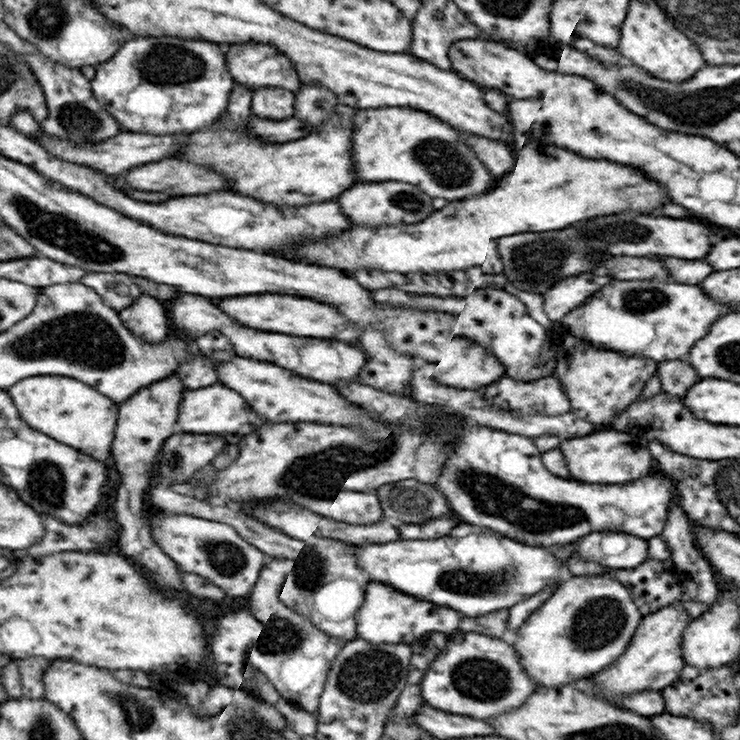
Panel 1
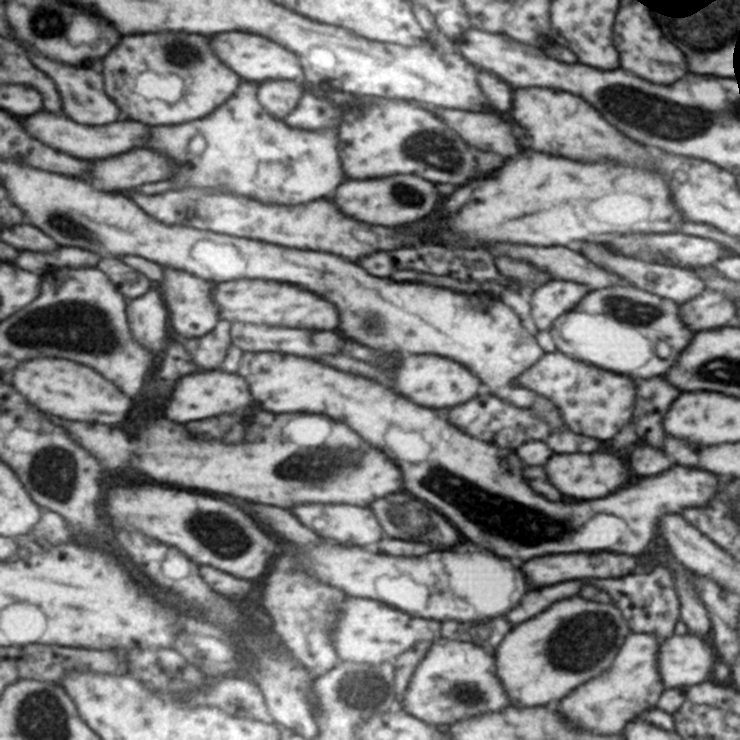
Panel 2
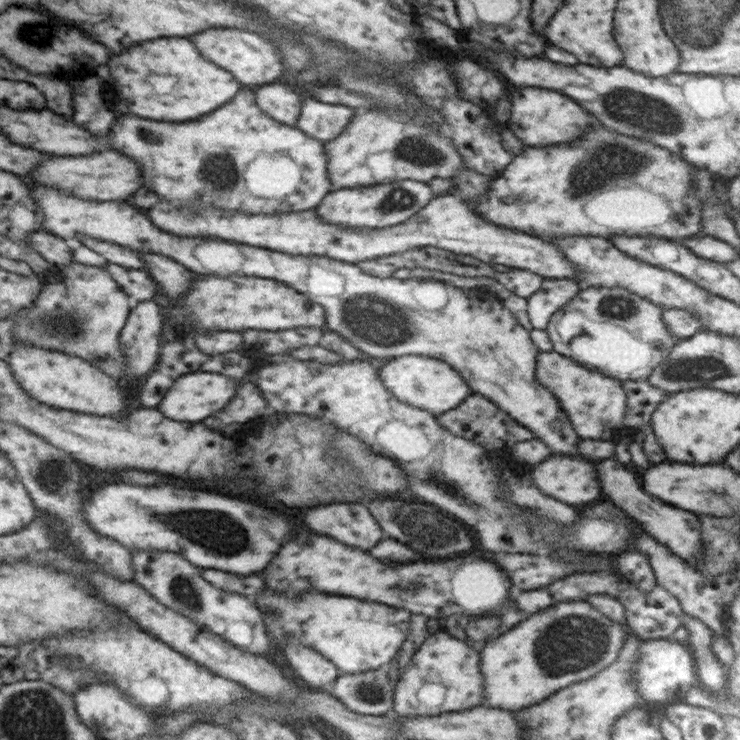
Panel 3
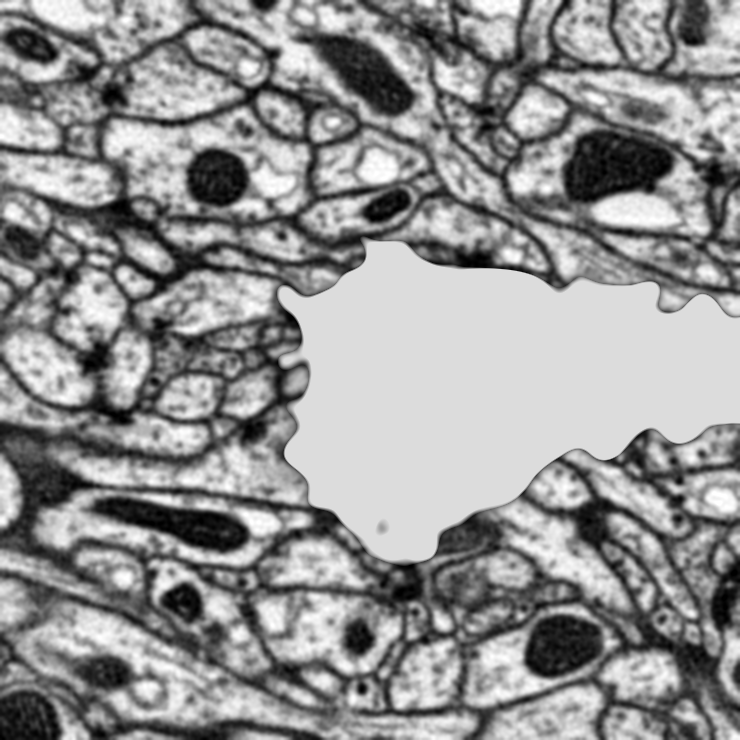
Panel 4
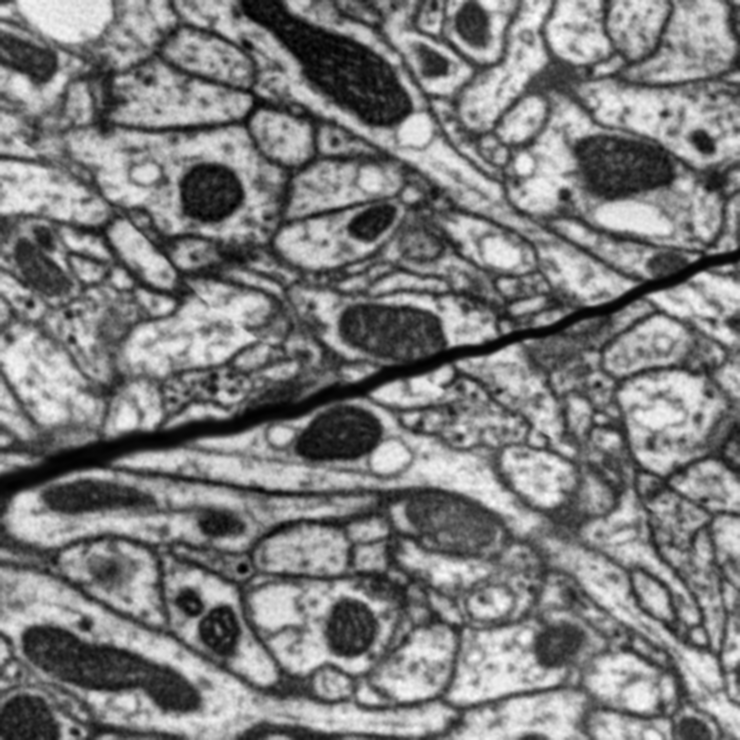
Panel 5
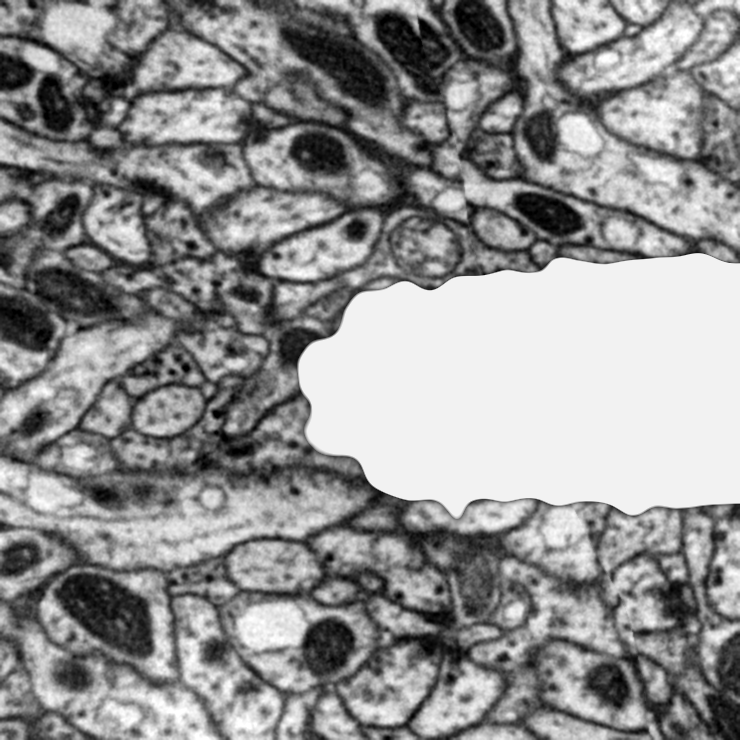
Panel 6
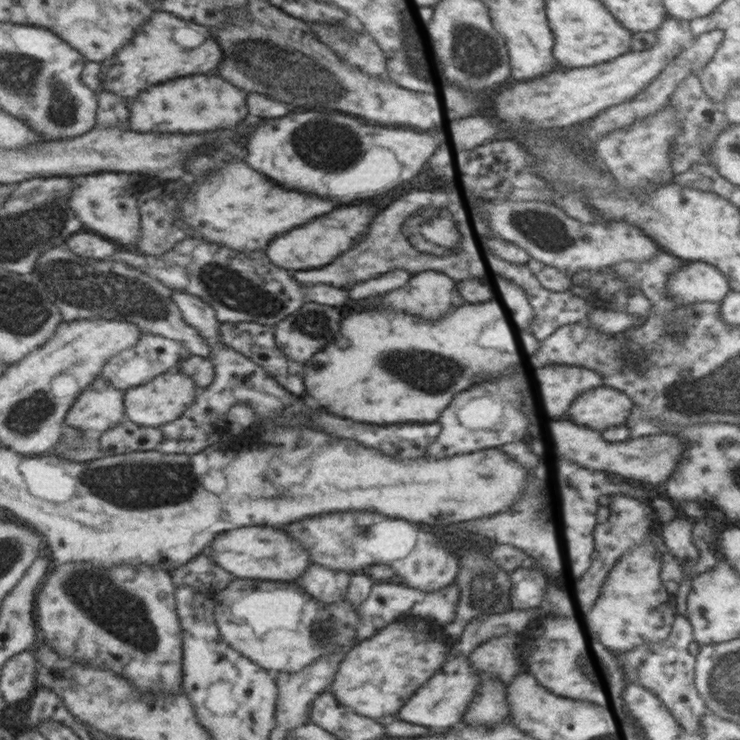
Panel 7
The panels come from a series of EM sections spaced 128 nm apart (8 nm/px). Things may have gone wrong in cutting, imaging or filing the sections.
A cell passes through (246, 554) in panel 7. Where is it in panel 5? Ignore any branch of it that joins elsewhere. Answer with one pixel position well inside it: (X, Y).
(310, 549)

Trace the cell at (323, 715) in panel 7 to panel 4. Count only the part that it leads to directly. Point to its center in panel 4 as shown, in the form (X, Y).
(322, 682)

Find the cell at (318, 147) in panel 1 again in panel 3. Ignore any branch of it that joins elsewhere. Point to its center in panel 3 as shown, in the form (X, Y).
(237, 159)

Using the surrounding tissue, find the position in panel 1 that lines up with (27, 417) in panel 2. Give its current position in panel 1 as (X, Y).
(20, 430)

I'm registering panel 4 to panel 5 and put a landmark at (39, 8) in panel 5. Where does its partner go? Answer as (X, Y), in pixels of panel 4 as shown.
(46, 7)

